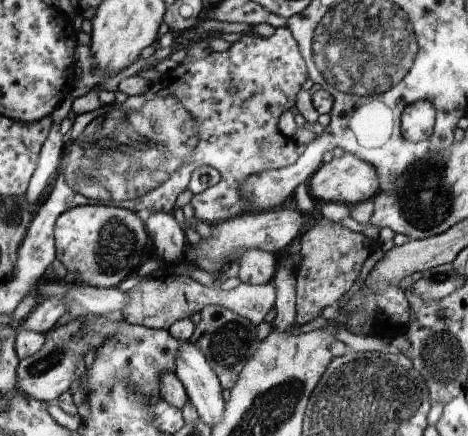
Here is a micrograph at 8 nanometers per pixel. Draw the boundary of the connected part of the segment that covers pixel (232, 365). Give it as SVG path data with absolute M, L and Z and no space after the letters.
M212 304L200 310L198 324L189 341L207 357L223 388L230 390L244 366L254 358L258 346L262 344L262 340L257 337L257 329L256 326L252 326L250 320L246 320L246 316L240 316L234 310L224 308L220 304Z

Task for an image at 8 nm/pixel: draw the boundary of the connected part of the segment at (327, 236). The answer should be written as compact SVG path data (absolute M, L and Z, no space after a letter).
M324 216L301 237L300 264L295 284L296 323L299 327L316 320L324 308L336 306L336 302L350 290L350 286L358 278L358 272L370 254L363 232L352 232L340 222Z

